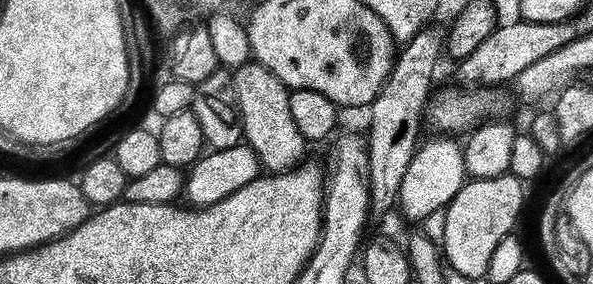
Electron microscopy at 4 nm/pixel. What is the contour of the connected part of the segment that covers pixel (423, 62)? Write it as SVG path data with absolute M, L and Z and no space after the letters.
M432 26L422 29L401 47L395 57L393 72L368 107L370 138L368 134L366 169L370 179L370 209L375 219L384 217L393 206L395 209L399 205L400 184L420 145L418 129L422 122L424 126L424 111L433 91L432 80L436 64L443 52L443 33L441 36Z

